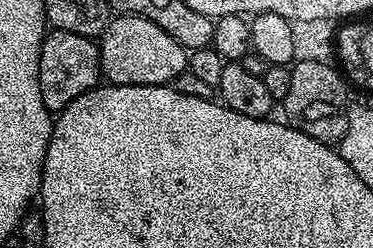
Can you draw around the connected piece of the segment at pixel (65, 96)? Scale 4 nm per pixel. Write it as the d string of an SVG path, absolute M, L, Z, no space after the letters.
M54 29L46 34L39 53L39 93L43 93L43 105L50 113L60 113L75 97L83 97L83 93L93 90L102 79L101 49L92 38Z

